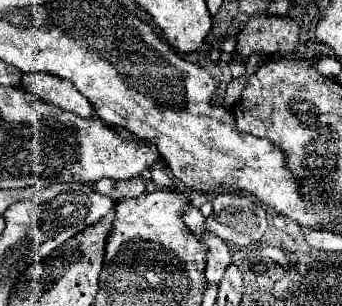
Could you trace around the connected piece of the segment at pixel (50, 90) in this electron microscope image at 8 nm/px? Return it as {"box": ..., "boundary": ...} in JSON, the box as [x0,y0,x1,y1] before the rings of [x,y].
{"box":[22,73,92,117],"boundary":[[[24,73],[22,85],[46,103],[60,105],[62,109],[74,111],[80,117],[92,115],[90,101],[86,101],[86,97],[72,85],[72,81],[58,79],[58,75],[54,77],[50,73]]]}

